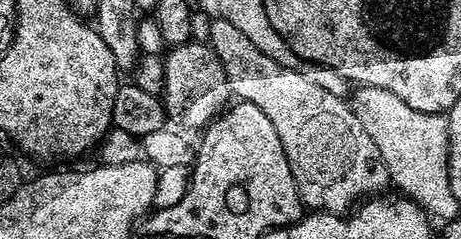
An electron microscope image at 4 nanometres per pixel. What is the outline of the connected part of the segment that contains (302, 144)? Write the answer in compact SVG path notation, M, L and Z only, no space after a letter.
M211 17L208 45L216 52L220 64L224 64L231 95L256 104L272 120L272 128L276 128L276 136L284 144L284 156L288 156L288 168L292 168L303 207L345 215L363 200L381 195L385 191L382 189L391 185L390 173L376 144L372 144L372 136L360 128L360 120L356 120L343 99L324 92L312 80L304 80L301 69L289 70L264 56L240 28L224 17Z

